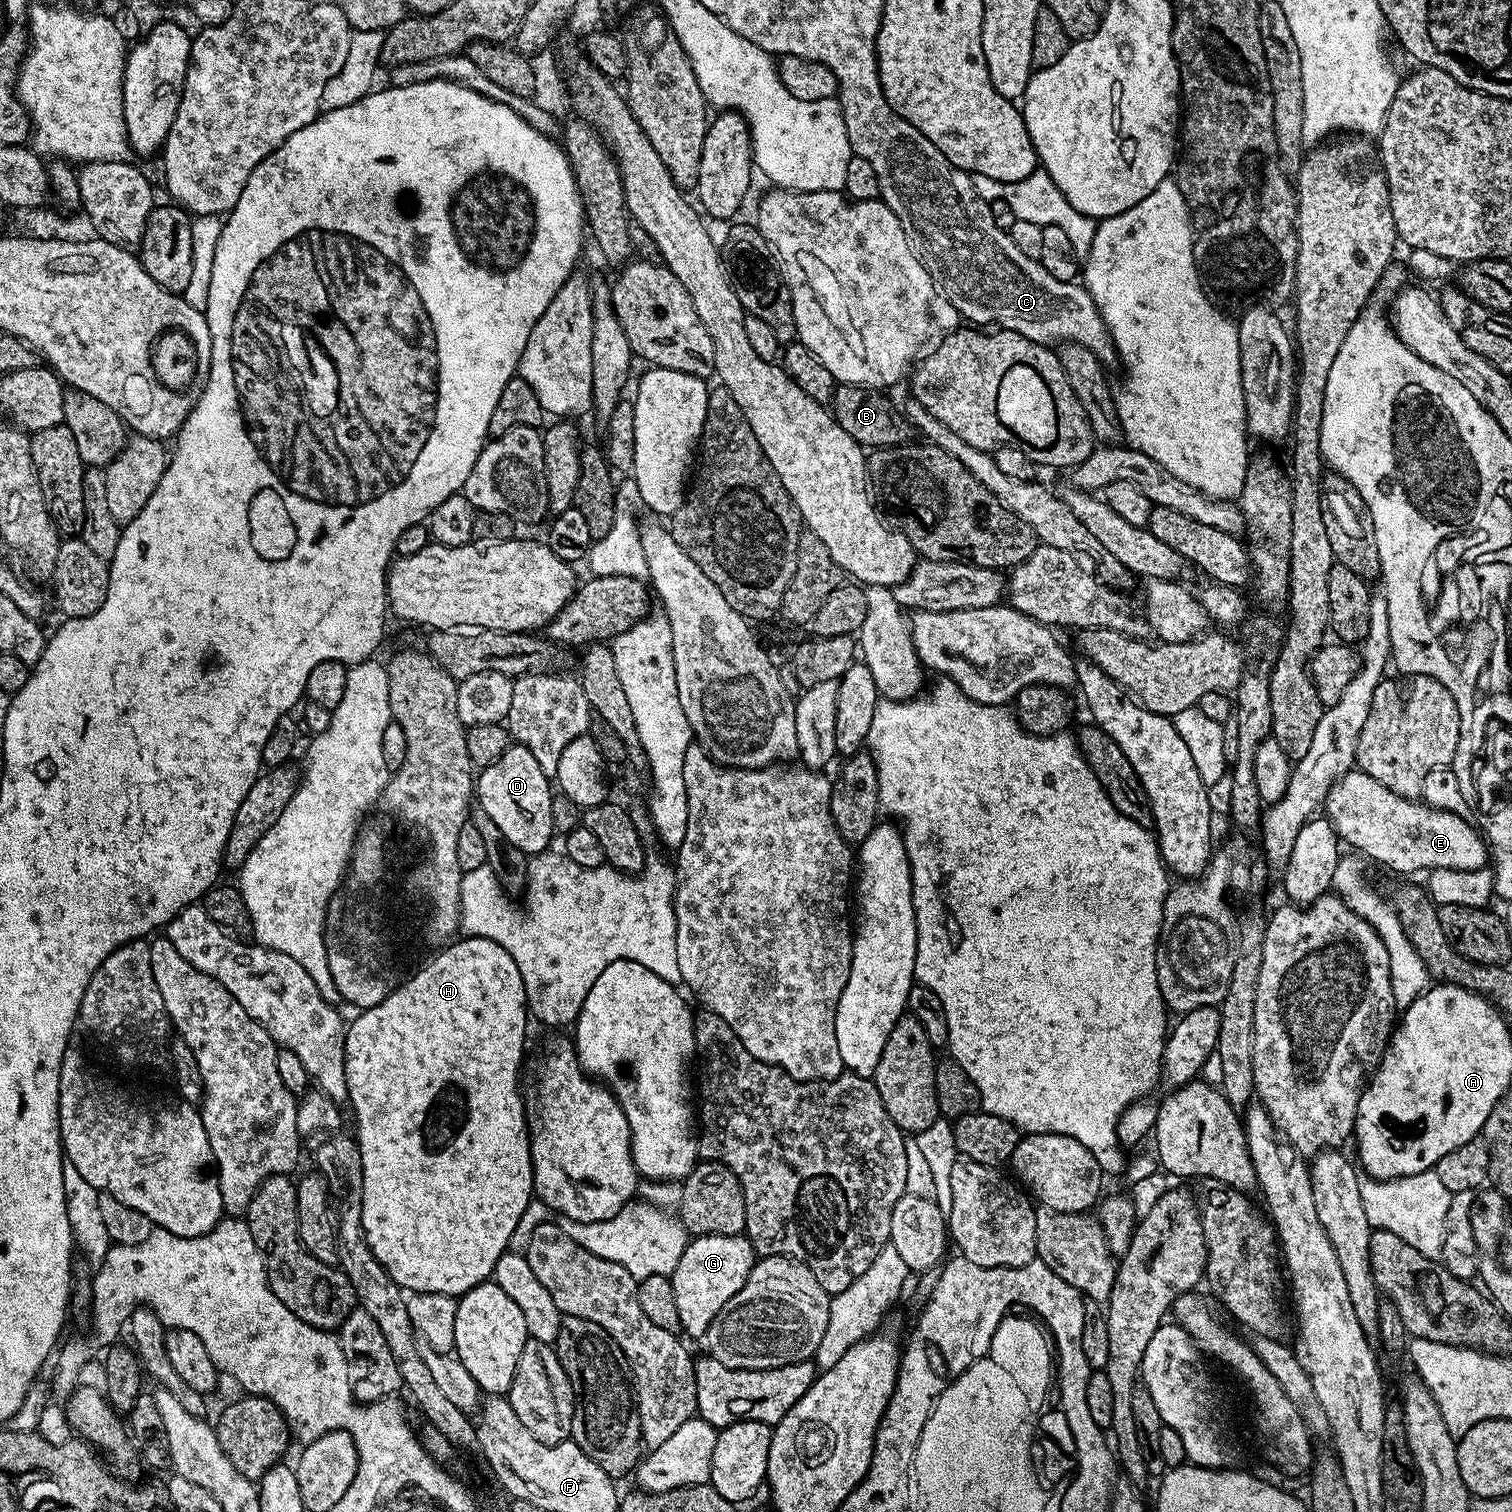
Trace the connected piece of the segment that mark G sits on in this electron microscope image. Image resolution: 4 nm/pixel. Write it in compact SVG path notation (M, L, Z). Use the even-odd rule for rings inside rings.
M744 1234L739 1236L697 1236L689 1239L686 1250L682 1254L682 1258L678 1258L678 1266L672 1271L670 1277L674 1290L674 1303L678 1306L678 1318L685 1337L703 1337L710 1322L714 1322L714 1318L722 1310L722 1306L726 1306L726 1302L730 1302L730 1298L734 1298L734 1294L738 1294L738 1290L742 1290L757 1259L756 1251L752 1249L751 1242Z

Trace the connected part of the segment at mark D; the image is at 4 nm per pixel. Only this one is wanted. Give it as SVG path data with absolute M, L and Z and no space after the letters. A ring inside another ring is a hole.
M512 743L490 766L479 769L474 780L474 796L478 806L490 814L490 818L502 830L502 834L518 850L526 854L545 851L554 839L550 806L554 795L550 777L542 774L542 766L526 750L526 746ZM549 784L549 785L548 785Z

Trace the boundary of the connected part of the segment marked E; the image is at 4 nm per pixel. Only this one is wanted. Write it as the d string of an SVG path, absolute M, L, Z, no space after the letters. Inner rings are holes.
M1359 770L1350 771L1334 782L1328 797L1324 800L1322 812L1332 824L1339 839L1345 845L1348 843L1352 847L1349 849L1355 850L1369 861L1372 859L1374 863L1389 868L1392 872L1423 872L1424 874L1436 868L1474 871L1483 869L1490 860L1490 848L1485 837L1475 827L1472 829L1463 815L1444 812L1442 809L1432 808L1419 799L1408 800L1405 796L1394 794L1394 790L1382 786L1382 782L1374 782L1370 774Z

